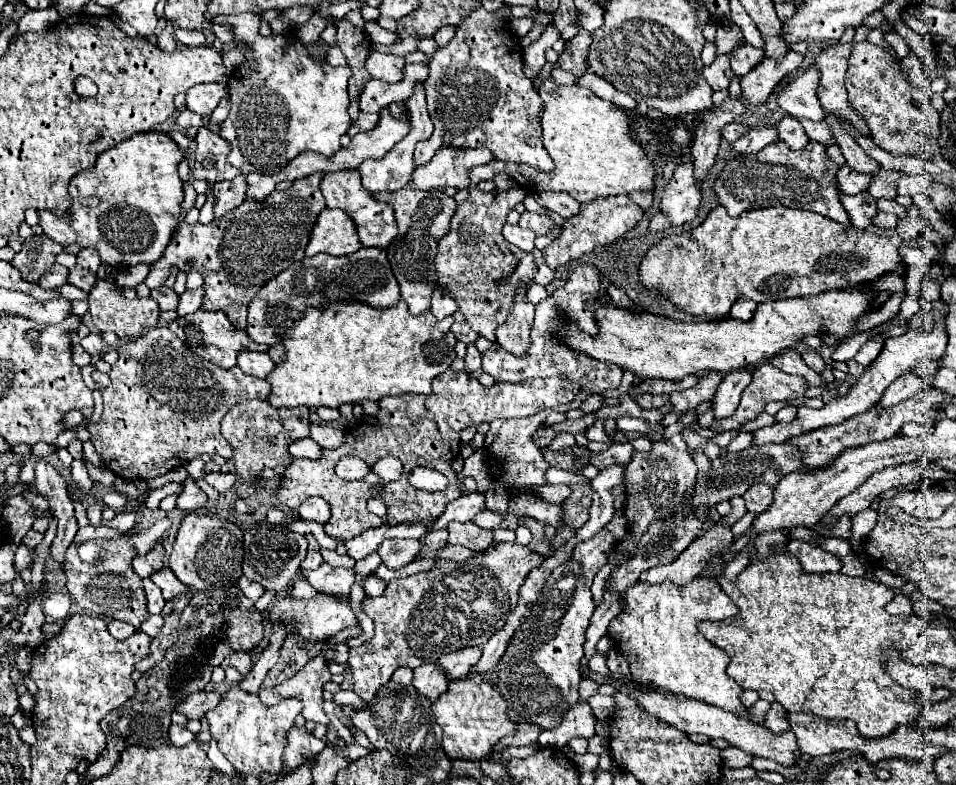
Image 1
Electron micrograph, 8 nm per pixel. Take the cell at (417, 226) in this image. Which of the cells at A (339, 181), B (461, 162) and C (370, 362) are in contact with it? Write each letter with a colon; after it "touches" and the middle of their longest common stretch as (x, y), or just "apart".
A: touches (394, 217)
B: touches (423, 189)
C: touches (410, 312)

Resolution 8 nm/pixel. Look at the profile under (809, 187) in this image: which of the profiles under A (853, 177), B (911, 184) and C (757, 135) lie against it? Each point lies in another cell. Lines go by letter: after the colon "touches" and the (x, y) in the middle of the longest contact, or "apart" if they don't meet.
A: touches (836, 176)
B: apart
C: touches (758, 150)

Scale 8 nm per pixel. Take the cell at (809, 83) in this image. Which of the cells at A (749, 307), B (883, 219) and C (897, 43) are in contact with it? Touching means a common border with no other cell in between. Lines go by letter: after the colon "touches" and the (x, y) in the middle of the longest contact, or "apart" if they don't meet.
A: apart
B: apart
C: apart

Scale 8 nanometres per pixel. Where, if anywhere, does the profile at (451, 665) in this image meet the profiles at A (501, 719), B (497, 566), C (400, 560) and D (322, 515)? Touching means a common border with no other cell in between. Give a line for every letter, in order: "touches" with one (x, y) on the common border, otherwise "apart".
A: touches (460, 678)
B: touches (459, 649)
C: apart
D: apart

